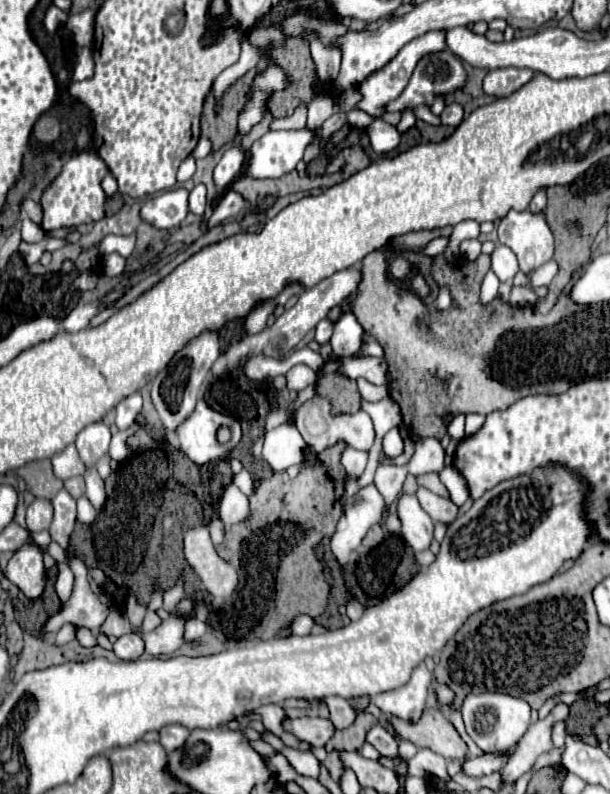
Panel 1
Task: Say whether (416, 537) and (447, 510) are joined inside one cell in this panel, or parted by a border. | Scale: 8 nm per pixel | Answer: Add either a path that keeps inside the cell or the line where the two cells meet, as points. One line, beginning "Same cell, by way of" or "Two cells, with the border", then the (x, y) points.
Two cells, with the border (414, 492), (419, 505), (421, 505), (421, 509), (429, 515), (434, 524)

